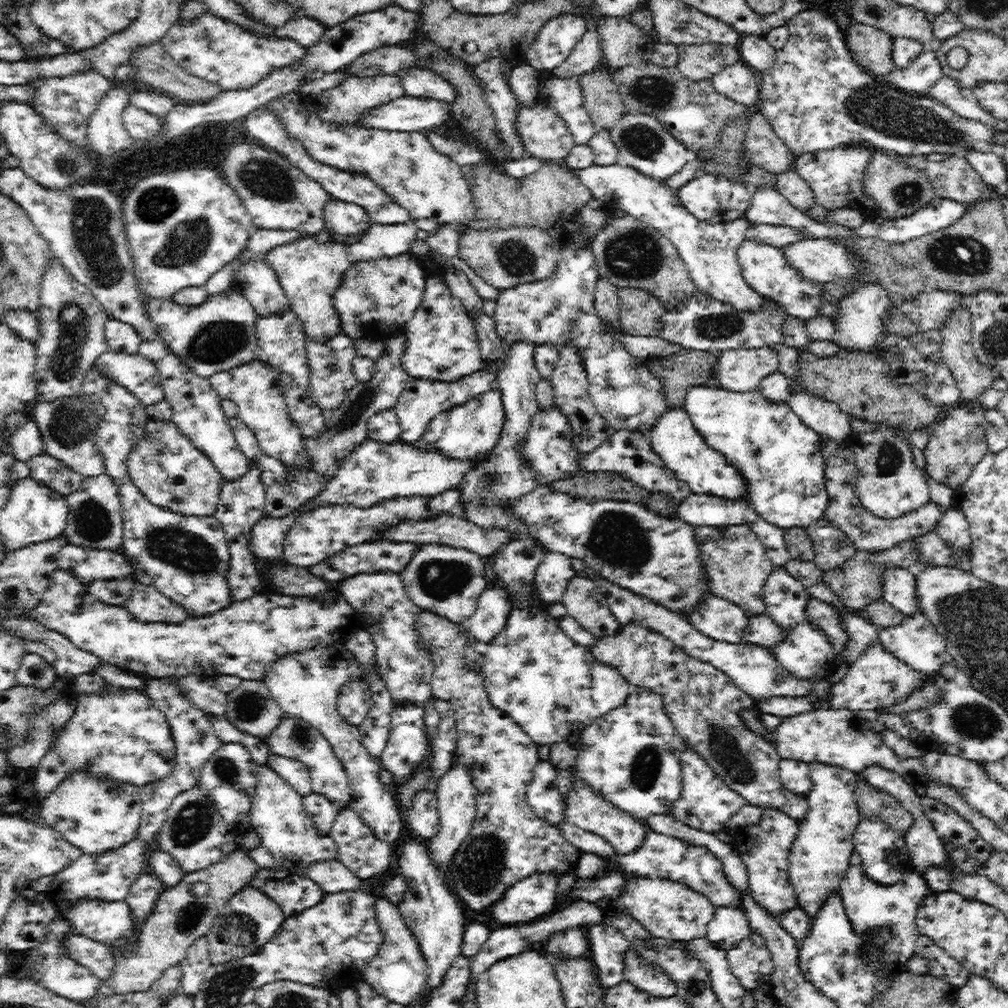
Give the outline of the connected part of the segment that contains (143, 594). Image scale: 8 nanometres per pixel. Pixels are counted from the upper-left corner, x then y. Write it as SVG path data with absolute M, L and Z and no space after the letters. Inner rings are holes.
M138 582L132 596L122 606L142 623L181 623L189 618L182 605L175 604L154 585L146 582Z

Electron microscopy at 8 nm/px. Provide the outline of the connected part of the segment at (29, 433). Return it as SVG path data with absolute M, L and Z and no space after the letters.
M27 422L18 426L8 439L15 460L27 462L34 455L42 454L44 441L36 422Z

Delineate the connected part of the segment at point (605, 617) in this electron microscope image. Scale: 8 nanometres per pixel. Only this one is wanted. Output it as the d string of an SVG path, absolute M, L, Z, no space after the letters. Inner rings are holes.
M574 575L563 594L561 603L566 607L568 616L576 619L597 639L616 637L622 624L614 618L606 597L600 592L598 585L586 576Z

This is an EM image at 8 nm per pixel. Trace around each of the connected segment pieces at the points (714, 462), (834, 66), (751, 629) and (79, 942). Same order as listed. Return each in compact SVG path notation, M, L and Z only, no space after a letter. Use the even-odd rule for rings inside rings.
M670 408L658 424L648 433L644 433L644 436L647 436L651 449L676 473L678 480L687 482L692 493L704 493L730 501L751 497L748 479L744 477L744 473L736 465L732 465L732 461L728 461L722 451L710 447L705 442L705 436L694 427L693 420L684 408Z
M813 8L796 14L784 26L789 31L788 40L780 50L776 50L774 64L758 75L760 100L757 100L756 104L760 104L760 112L772 124L771 127L784 141L786 148L790 149L793 159L803 154L851 146L874 146L878 151L895 152L896 155L924 156L940 152L947 155L964 155L991 189L1006 182L1007 170L1001 159L1000 145L996 143L996 129L956 114L948 105L933 97L912 98L902 92L890 90L888 86L880 86L880 82L876 82L854 62L845 39L843 24L833 16L822 14ZM978 142L986 144L992 151L975 150Z
M766 614L748 616L746 632L742 641L744 644L756 644L762 647L772 648L784 640L786 632L782 627L770 620Z
M76 932L66 938L66 947L70 957L88 968L100 981L112 976L118 958L106 944Z

